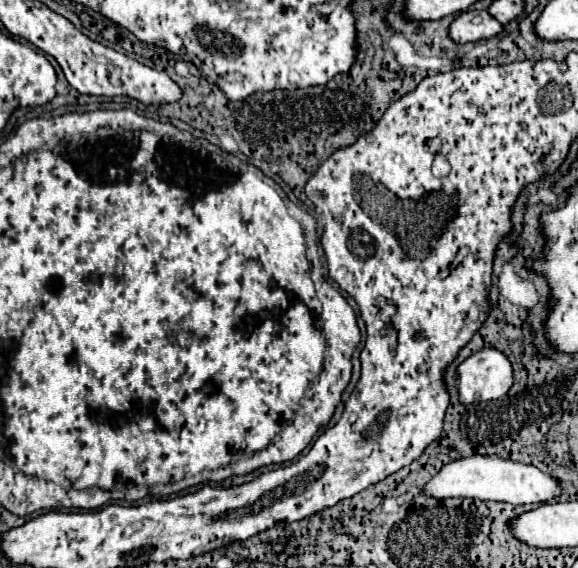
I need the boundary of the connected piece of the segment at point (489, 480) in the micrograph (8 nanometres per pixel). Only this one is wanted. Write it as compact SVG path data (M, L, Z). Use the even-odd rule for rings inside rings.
M472 455L442 467L440 473L430 483L424 485L424 491L436 499L472 497L482 501L504 501L520 505L520 503L546 503L552 497L560 495L560 485L554 477L542 473L534 465L506 461L496 455Z

